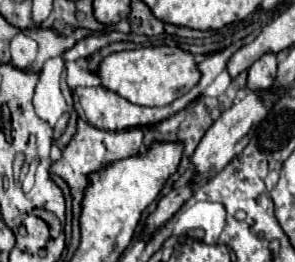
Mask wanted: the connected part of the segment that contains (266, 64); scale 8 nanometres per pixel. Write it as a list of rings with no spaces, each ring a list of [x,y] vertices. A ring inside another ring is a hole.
[[[265,53],[261,59],[257,59],[249,69],[247,87],[253,91],[263,91],[271,87],[271,79],[275,79],[277,71],[277,59],[273,53]]]

